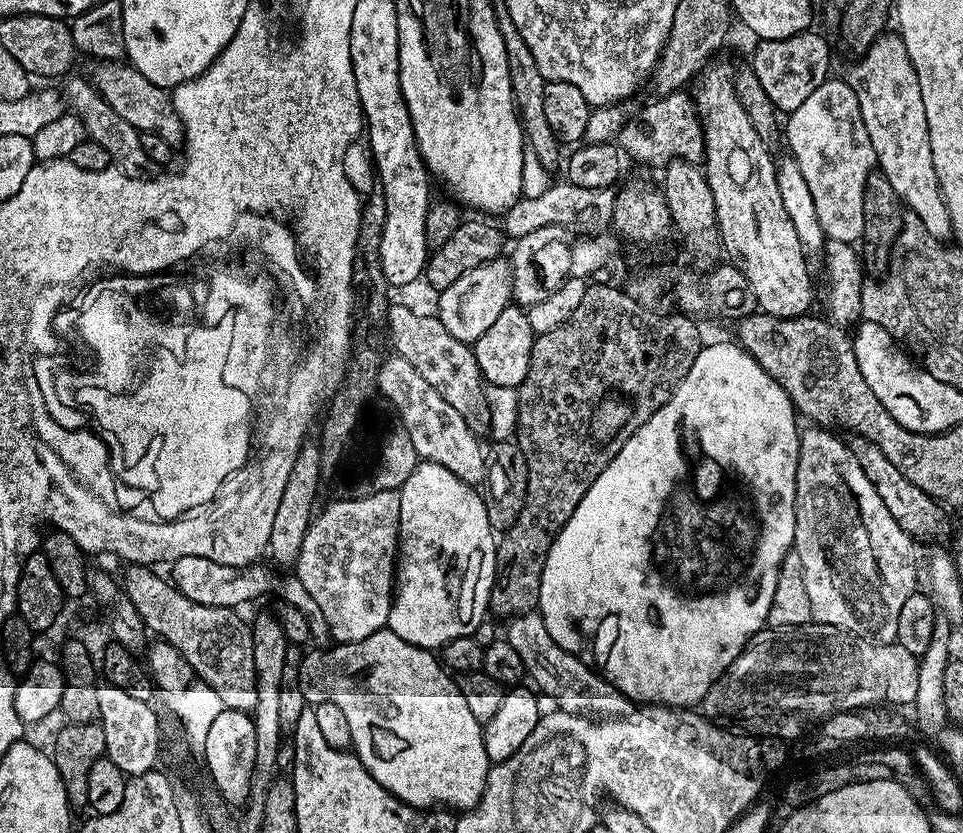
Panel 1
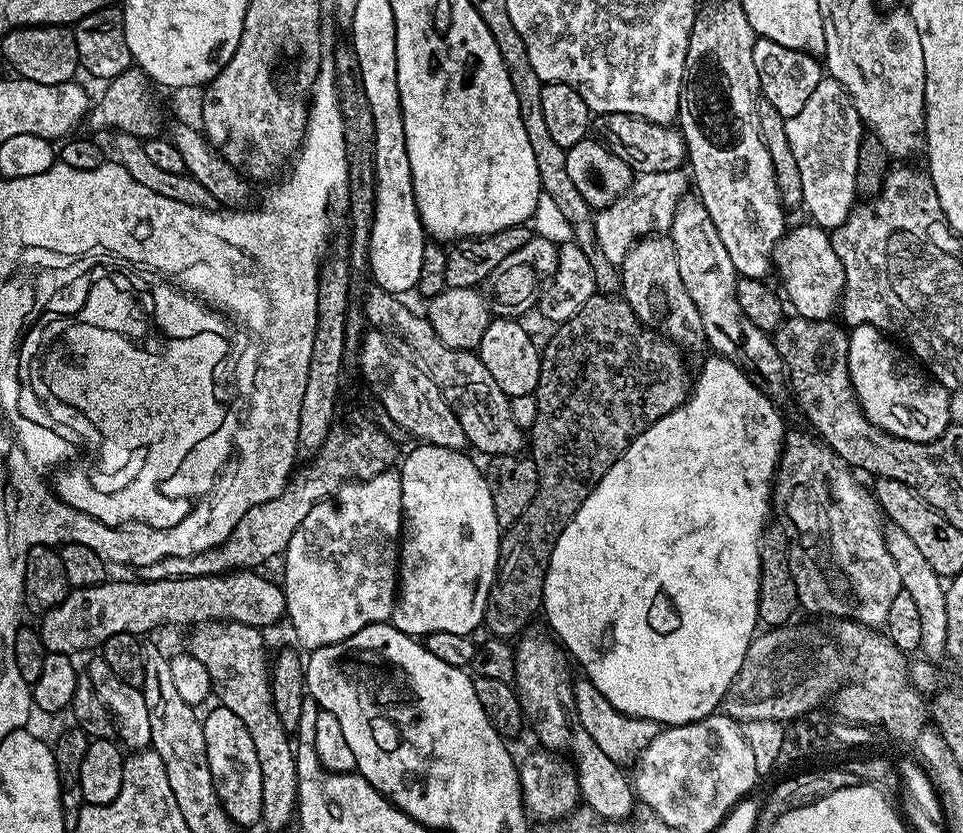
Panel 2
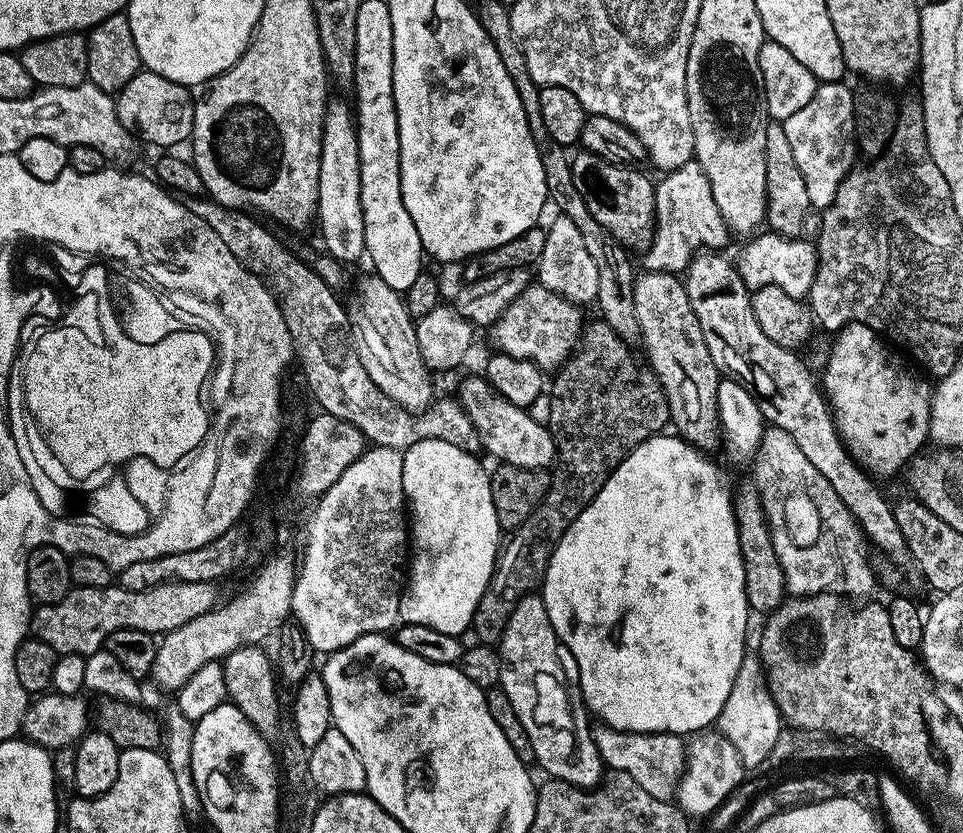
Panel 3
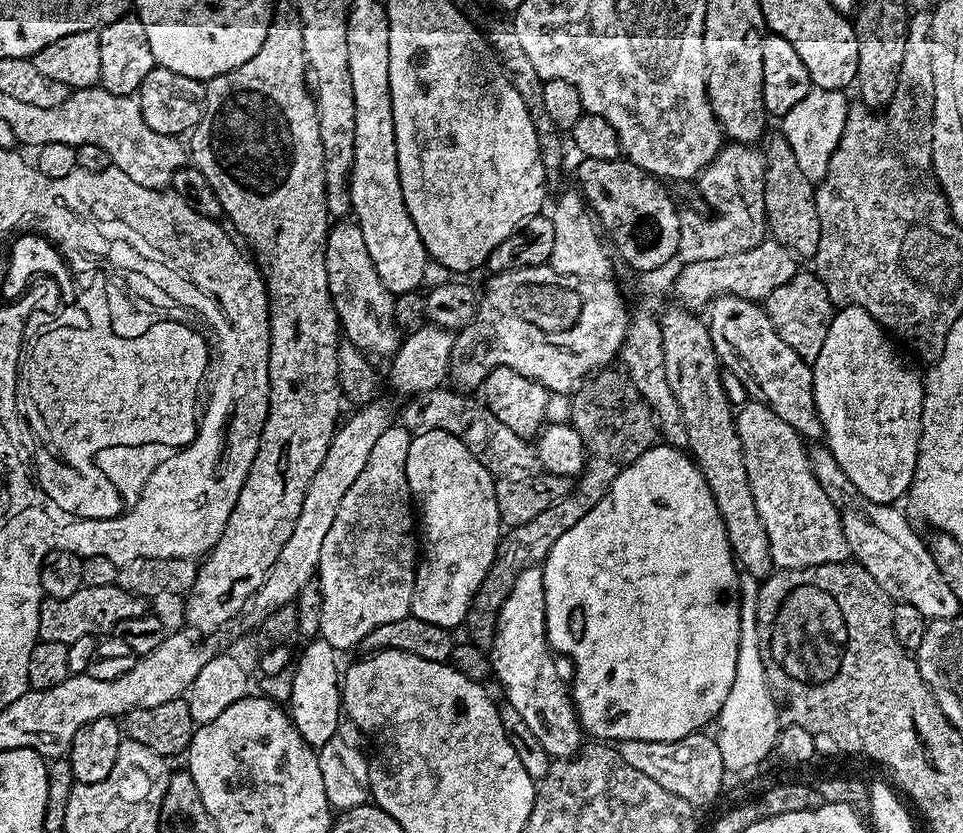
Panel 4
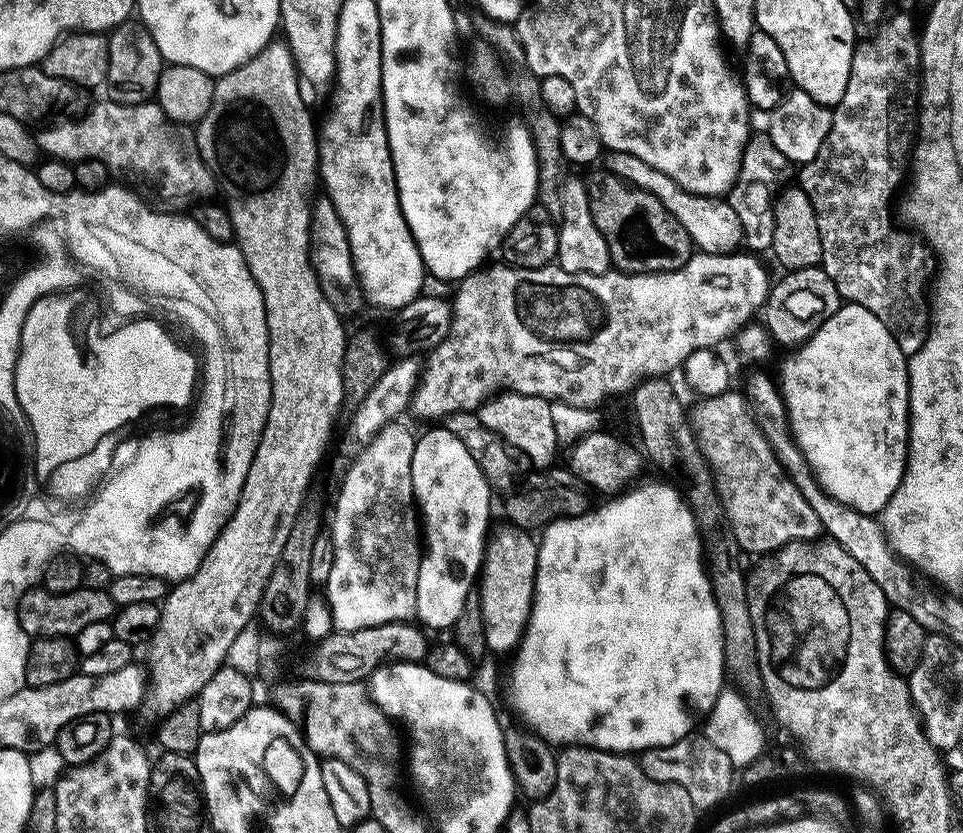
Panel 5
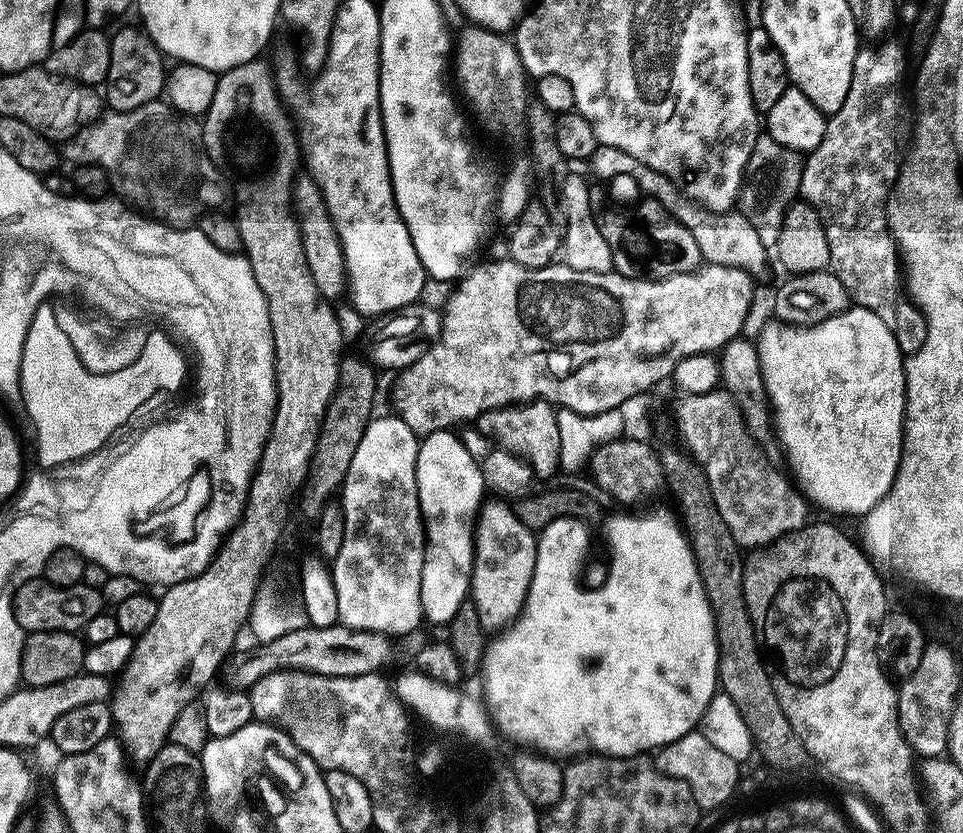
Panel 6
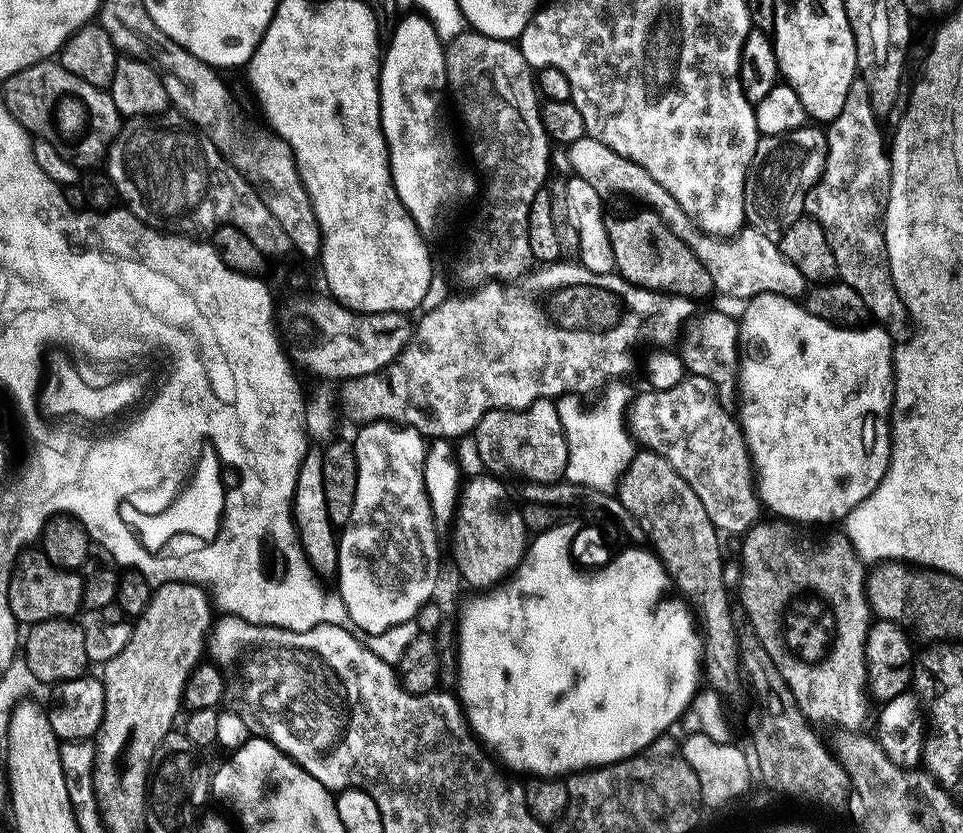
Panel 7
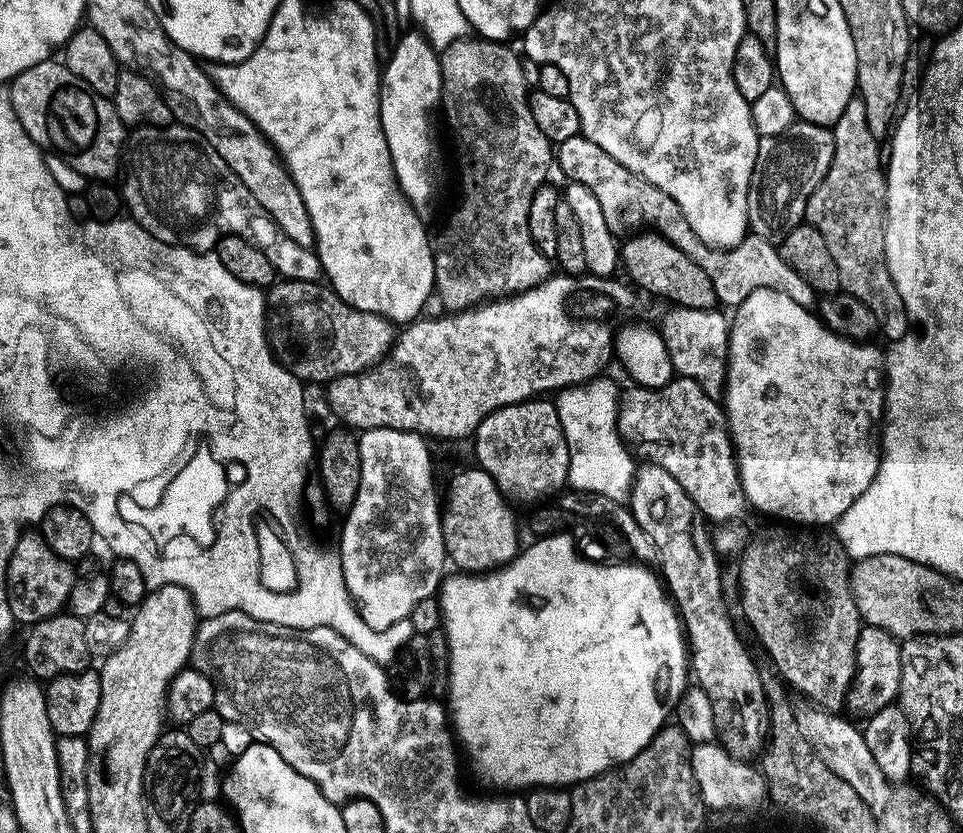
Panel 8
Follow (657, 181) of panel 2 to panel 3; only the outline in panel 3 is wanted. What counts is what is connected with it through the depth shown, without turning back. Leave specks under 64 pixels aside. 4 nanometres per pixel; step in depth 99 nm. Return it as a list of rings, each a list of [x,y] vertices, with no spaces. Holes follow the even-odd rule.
[[[695,158],[659,178],[661,180],[656,184],[656,232],[646,252],[653,269],[680,274],[701,250],[723,249],[730,237],[730,229],[718,210],[710,182]]]

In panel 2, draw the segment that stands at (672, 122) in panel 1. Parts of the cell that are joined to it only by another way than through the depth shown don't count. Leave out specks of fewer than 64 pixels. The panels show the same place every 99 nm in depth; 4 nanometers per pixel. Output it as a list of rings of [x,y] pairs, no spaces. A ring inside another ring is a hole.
[[[602,112],[595,117],[594,132],[610,151],[618,154],[636,174],[658,174],[662,170],[681,170],[688,158],[688,148],[679,127],[655,124],[634,114]]]

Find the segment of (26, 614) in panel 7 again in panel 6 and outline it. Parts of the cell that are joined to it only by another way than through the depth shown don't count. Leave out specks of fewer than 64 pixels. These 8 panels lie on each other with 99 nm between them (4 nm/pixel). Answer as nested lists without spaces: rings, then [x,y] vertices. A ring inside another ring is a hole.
[[[43,578],[27,580],[19,584],[10,596],[10,611],[24,633],[29,632],[74,632],[79,633],[97,614],[105,611],[106,605],[98,588],[84,583],[63,588]]]

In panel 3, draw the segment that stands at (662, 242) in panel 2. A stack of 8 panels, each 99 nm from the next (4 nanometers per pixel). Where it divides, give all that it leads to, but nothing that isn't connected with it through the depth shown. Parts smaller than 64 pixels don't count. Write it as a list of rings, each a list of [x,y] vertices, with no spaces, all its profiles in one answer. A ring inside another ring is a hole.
[[[659,270],[642,271],[635,277],[634,304],[640,326],[642,347],[648,354],[647,363],[652,372],[660,379],[660,384],[668,396],[668,415],[671,423],[676,424],[675,431],[689,444],[701,450],[709,450],[716,443],[721,443],[720,415],[718,414],[718,386],[722,379],[721,369],[716,367],[714,358],[710,358],[710,349],[706,346],[706,338],[702,338],[702,326],[698,326],[698,318],[694,314],[694,306],[690,306],[688,292],[684,288],[684,280],[679,275]]]

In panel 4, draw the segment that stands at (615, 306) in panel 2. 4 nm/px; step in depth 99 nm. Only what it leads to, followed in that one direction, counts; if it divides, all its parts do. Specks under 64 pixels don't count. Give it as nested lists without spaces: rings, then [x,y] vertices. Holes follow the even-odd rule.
[[[601,370],[583,386],[576,389],[572,400],[570,424],[576,428],[584,443],[585,458],[583,472],[575,481],[570,493],[570,502],[561,502],[542,510],[526,526],[511,529],[498,545],[496,559],[492,561],[486,578],[478,586],[472,599],[472,607],[464,615],[463,627],[467,629],[467,639],[474,646],[491,649],[496,636],[496,622],[502,602],[506,600],[514,578],[523,568],[539,565],[548,552],[585,516],[591,508],[598,506],[600,499],[608,495],[608,487],[618,478],[623,468],[628,468],[657,439],[657,427],[651,408],[635,390],[623,371]]]

